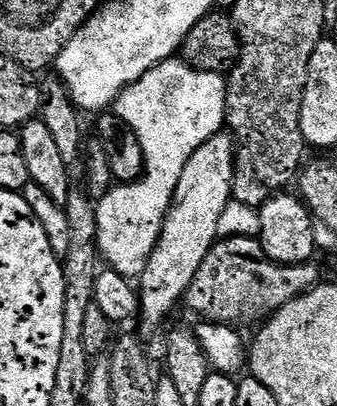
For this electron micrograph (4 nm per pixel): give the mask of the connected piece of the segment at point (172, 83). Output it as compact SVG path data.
M171 60L161 62L159 66L152 67L148 72L144 72L144 76L140 76L140 80L136 80L127 90L118 97L118 101L114 103L113 113L119 114L124 120L124 124L128 124L128 128L132 128L132 132L136 132L136 140L140 140L140 148L144 148L144 164L145 170L142 177L137 182L124 182L111 186L108 196L97 199L96 202L96 224L98 225L98 253L104 259L105 265L111 270L115 270L120 276L129 280L141 279L144 268L148 264L148 260L152 256L152 252L156 248L156 244L160 240L160 232L162 225L166 219L166 214L170 210L172 204L172 196L176 192L176 184L180 184L180 172L184 172L184 164L188 164L188 160L192 156L192 152L196 152L196 148L200 148L200 144L204 144L214 134L223 133L226 123L226 86L227 79L221 73L212 71L200 71L196 67L191 66L183 60Z

